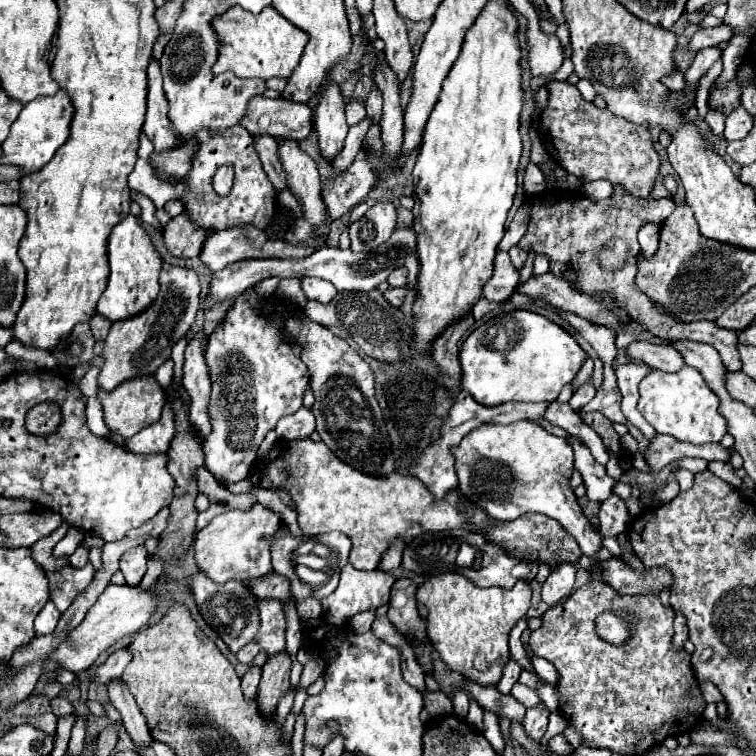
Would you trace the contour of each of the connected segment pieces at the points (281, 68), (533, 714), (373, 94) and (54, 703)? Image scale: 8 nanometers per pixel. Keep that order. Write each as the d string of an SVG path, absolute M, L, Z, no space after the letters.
M241 6L229 8L225 14L215 16L211 26L219 38L219 58L213 74L233 72L239 78L289 78L299 64L301 54L309 42L307 34L283 18L273 6L265 6L259 14L247 12Z
M543 702L537 704L535 708L529 708L523 720L527 736L531 736L533 740L541 740L547 730L547 722L549 722L549 710Z
M373 88L373 90L369 92L367 104L365 104L365 108L367 108L367 118L371 120L371 124L379 124L379 122L381 122L381 106L383 106L383 102L381 102L381 92L379 92L377 88Z
M57 696L57 698L51 698L51 708L53 708L53 714L55 714L55 716L63 716L63 714L69 714L69 712L73 712L73 706L71 706L71 702L69 702L67 698L61 698L61 696Z

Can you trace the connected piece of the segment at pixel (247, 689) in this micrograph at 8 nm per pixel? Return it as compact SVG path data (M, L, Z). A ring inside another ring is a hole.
M251 666L245 676L241 678L241 690L247 698L255 698L257 694L257 686L259 686L259 678L261 678L261 668L259 666Z

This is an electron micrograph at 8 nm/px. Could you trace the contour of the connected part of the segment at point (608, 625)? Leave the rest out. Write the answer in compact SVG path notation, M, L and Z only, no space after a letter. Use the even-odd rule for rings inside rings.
M605 612L601 614L601 618L597 618L597 632L601 634L601 638L613 644L621 644L625 638L629 638L629 622Z

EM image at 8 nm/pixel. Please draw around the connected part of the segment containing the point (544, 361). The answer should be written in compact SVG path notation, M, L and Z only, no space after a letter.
M511 310L489 318L463 342L459 354L463 368L461 386L485 406L511 400L553 402L573 382L585 360L587 352L565 328L531 310Z

